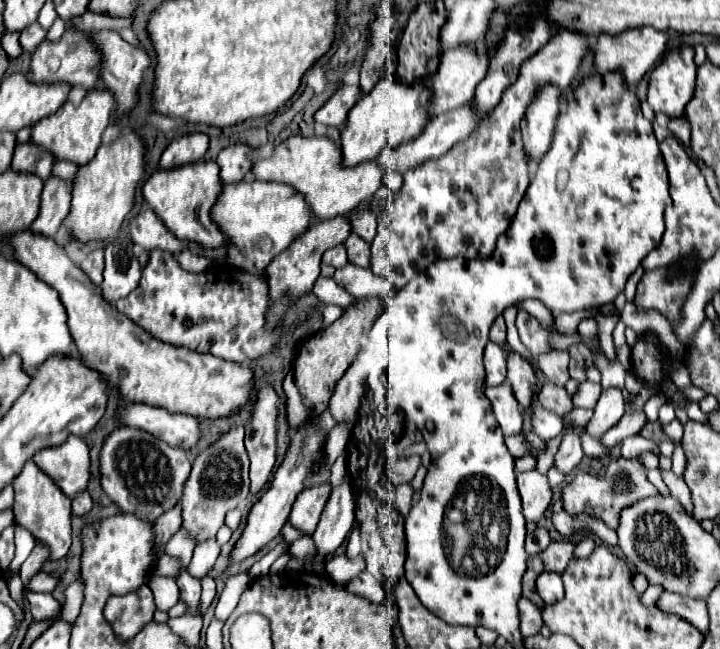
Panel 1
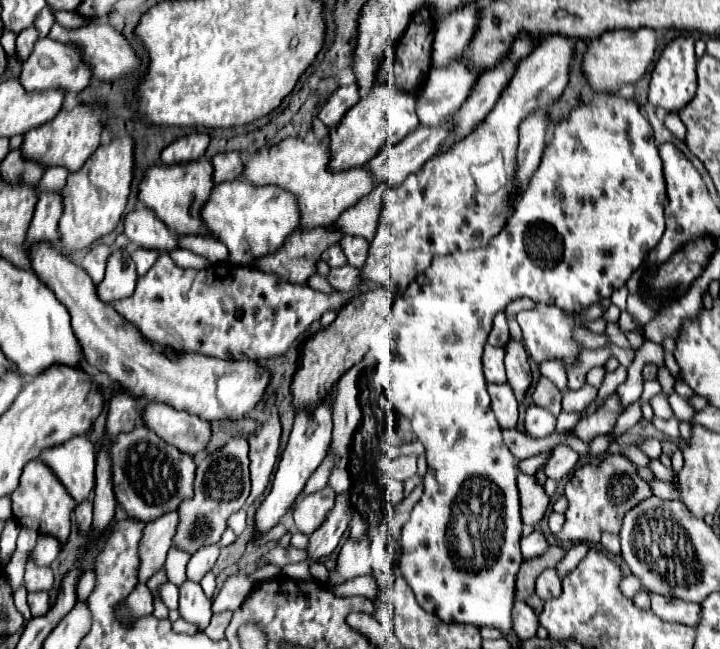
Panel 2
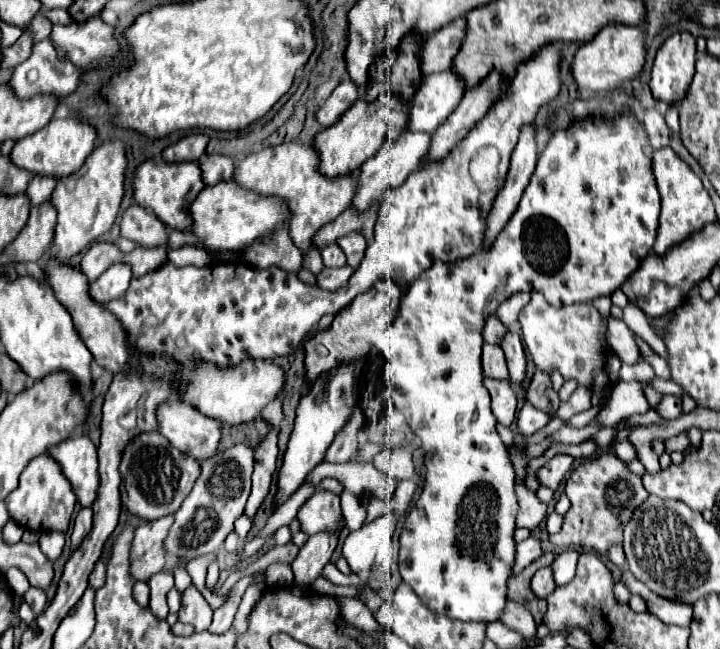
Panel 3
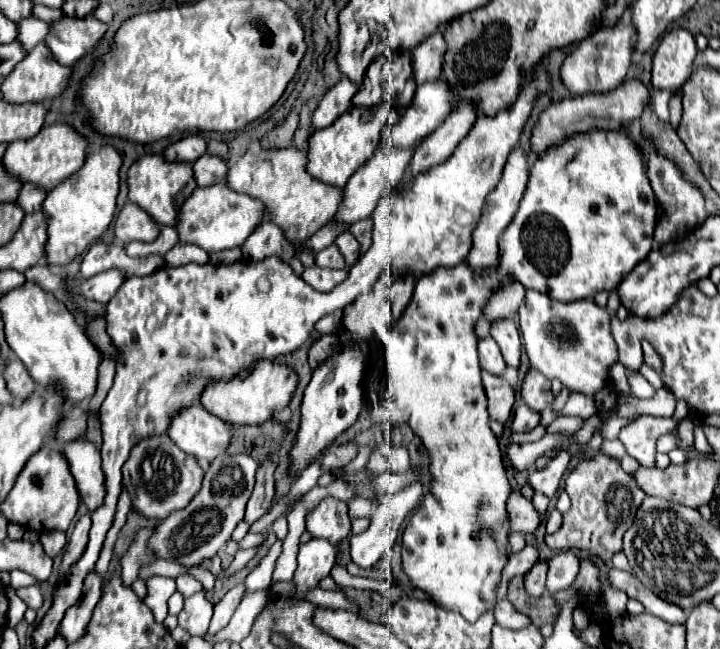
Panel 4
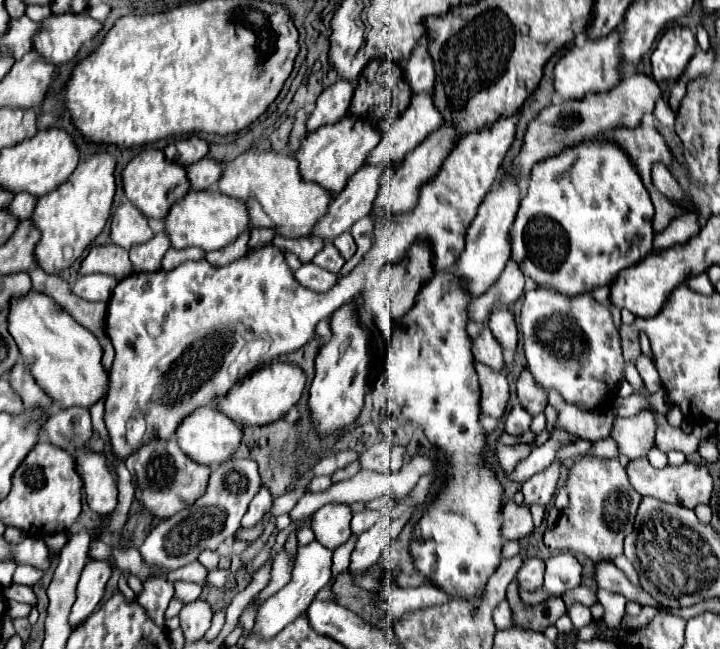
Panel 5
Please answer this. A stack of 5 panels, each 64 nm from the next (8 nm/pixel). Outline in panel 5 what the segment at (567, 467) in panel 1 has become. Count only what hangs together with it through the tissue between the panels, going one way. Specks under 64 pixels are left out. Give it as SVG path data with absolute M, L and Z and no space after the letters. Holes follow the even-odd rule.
M552 464L550 468L546 468L544 472L540 474L534 474L530 480L526 480L522 484L522 494L524 494L524 506L530 504L542 504L546 506L552 496L554 496L554 490L556 490L556 482L558 482L558 476L560 476L560 464ZM534 496L538 496L538 502L532 502Z

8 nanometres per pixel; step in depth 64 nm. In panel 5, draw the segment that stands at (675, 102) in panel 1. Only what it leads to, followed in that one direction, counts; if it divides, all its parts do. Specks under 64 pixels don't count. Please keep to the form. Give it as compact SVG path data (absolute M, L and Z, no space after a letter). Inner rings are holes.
M686 26L668 28L652 52L652 76L656 82L682 76L686 64L694 56L696 36Z

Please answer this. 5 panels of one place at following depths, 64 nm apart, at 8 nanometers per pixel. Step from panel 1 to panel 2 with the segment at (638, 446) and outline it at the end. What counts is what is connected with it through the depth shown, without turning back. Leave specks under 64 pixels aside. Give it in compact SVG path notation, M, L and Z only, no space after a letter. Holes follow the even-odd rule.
M648 438L648 440L640 442L640 450L642 450L646 456L650 456L650 458L660 458L660 454L662 454L662 444L660 444L660 440L656 440L656 438Z

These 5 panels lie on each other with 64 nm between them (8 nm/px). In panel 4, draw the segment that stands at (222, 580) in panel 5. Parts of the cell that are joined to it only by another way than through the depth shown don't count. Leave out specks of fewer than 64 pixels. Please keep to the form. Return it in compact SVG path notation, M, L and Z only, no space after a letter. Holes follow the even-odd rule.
M258 546L249 549L239 549L235 555L235 558L231 566L223 570L217 579L228 578L235 574L238 570L243 568L255 555L258 550Z

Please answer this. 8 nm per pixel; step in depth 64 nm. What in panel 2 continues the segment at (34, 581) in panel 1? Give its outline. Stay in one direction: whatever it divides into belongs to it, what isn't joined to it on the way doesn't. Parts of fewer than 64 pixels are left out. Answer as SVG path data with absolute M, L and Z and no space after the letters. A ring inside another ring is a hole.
M32 556L26 558L26 590L38 592L38 590L50 590L52 588L52 570L44 566L36 566Z

